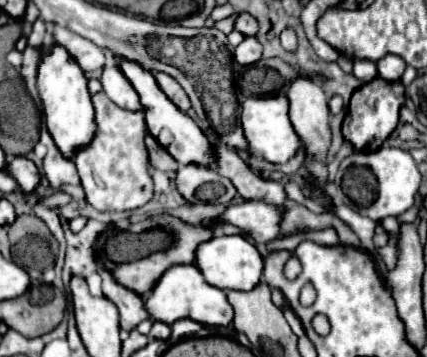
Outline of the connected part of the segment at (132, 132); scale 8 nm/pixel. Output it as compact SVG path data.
M103 91L93 97L95 135L83 149L77 149L73 163L79 169L81 185L87 201L99 211L125 211L145 205L153 197L153 179L149 175L149 159L143 143L145 121L143 111L131 113L117 107Z

